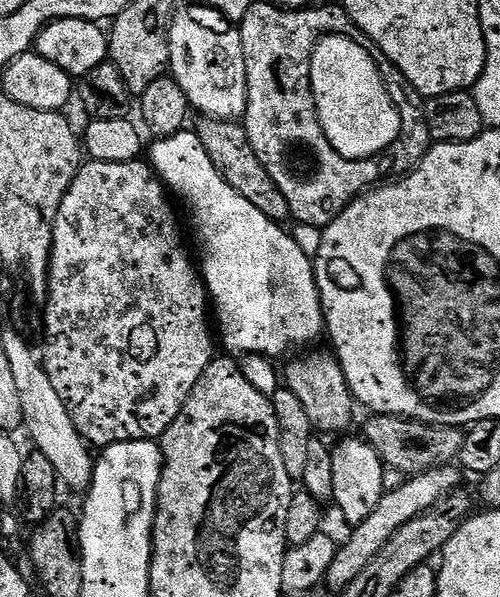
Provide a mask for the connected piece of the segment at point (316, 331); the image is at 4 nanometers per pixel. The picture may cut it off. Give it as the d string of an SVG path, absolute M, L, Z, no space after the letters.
M182 131L170 137L156 138L152 143L154 145L147 149L148 164L153 166L166 189L181 196L190 219L197 224L197 233L201 236L199 272L209 290L216 328L217 325L221 328L220 344L222 341L230 349L226 350L233 355L258 353L270 359L278 359L288 349L301 351L317 343L312 341L319 340L326 332L325 312L321 309L317 274L311 258L303 253L288 232L281 230L284 228L278 222L263 215L259 207L247 203L247 199L243 199L235 187L225 182L223 175L215 171L215 163L211 163L207 151L203 151L196 132Z

